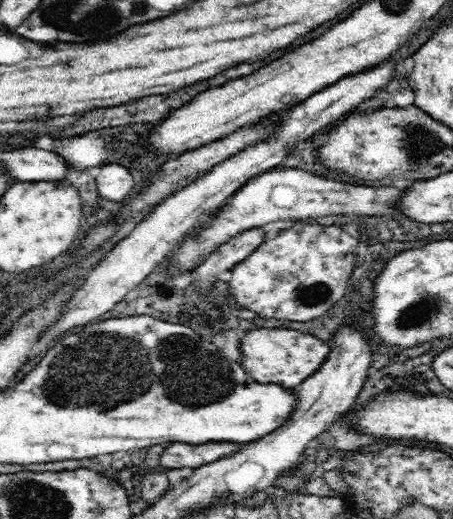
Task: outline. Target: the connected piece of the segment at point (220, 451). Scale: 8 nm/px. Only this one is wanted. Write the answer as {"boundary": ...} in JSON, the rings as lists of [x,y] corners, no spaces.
{"boundary":[[[227,441],[211,442],[211,444],[171,444],[161,454],[160,464],[167,469],[173,468],[199,468],[204,464],[216,462],[229,457],[229,454],[239,446],[237,443]]]}

